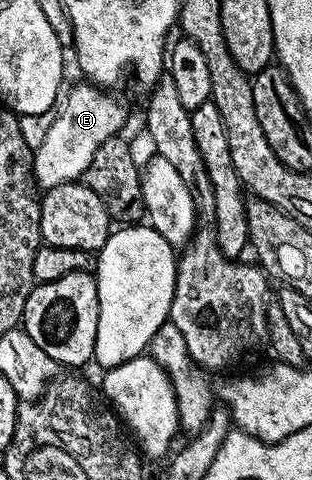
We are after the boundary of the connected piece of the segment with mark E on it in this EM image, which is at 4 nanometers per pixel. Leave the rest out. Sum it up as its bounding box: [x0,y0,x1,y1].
[31,81,125,189]

